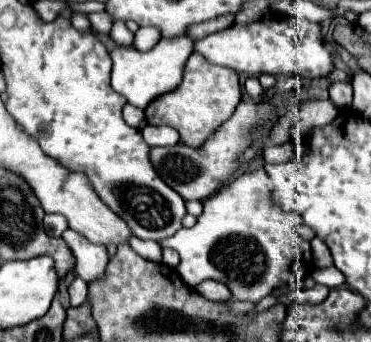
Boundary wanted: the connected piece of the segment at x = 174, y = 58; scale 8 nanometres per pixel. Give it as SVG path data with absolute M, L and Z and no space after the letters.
M179 36L179 38L161 38L155 48L147 52L139 52L137 48L125 48L117 46L111 50L111 60L113 60L113 74L111 74L111 86L115 92L123 94L129 104L145 110L151 100L157 96L171 92L175 86L179 86L181 76L183 76L183 66L187 58L193 52L193 42L189 36Z

